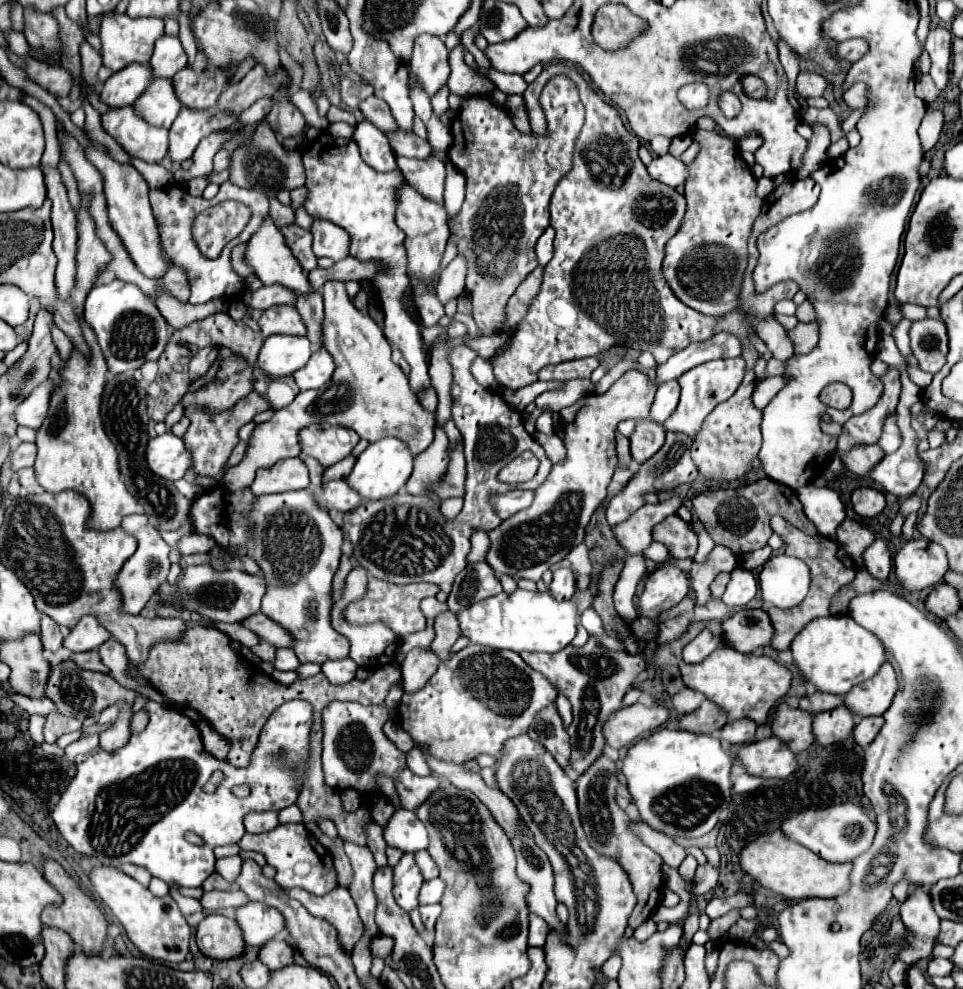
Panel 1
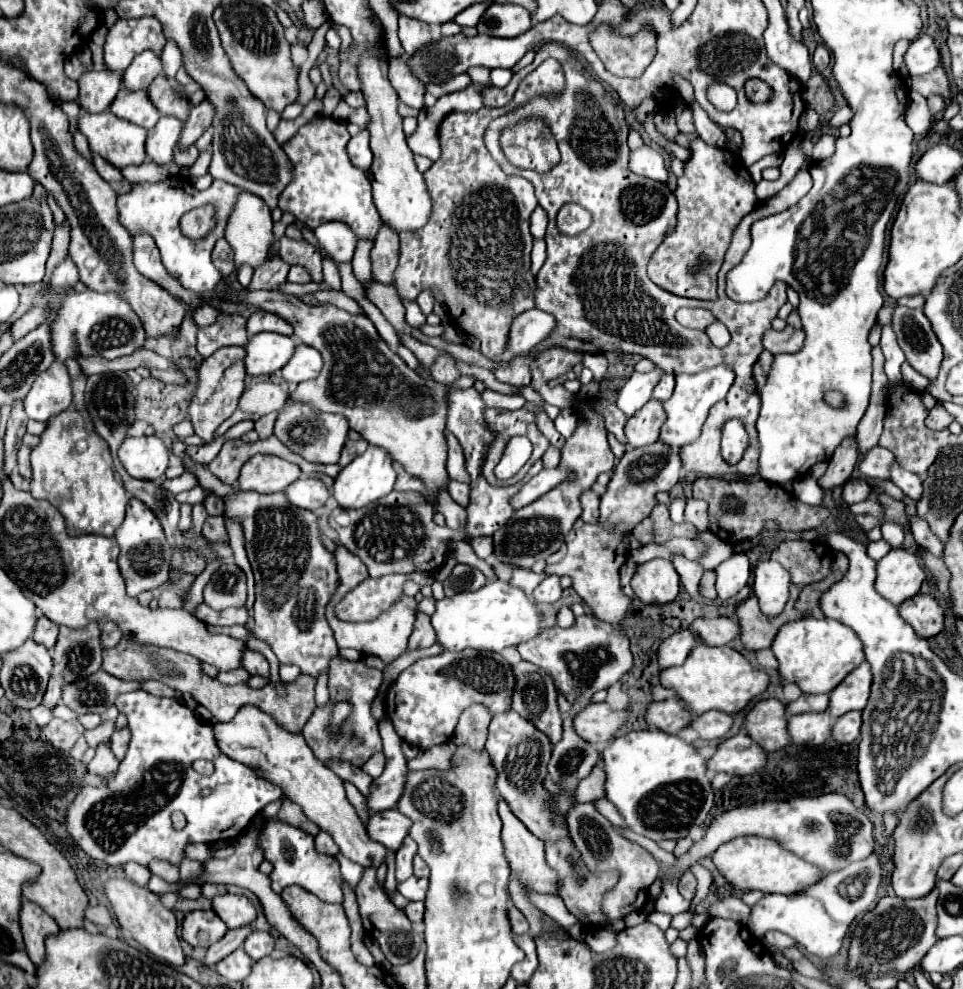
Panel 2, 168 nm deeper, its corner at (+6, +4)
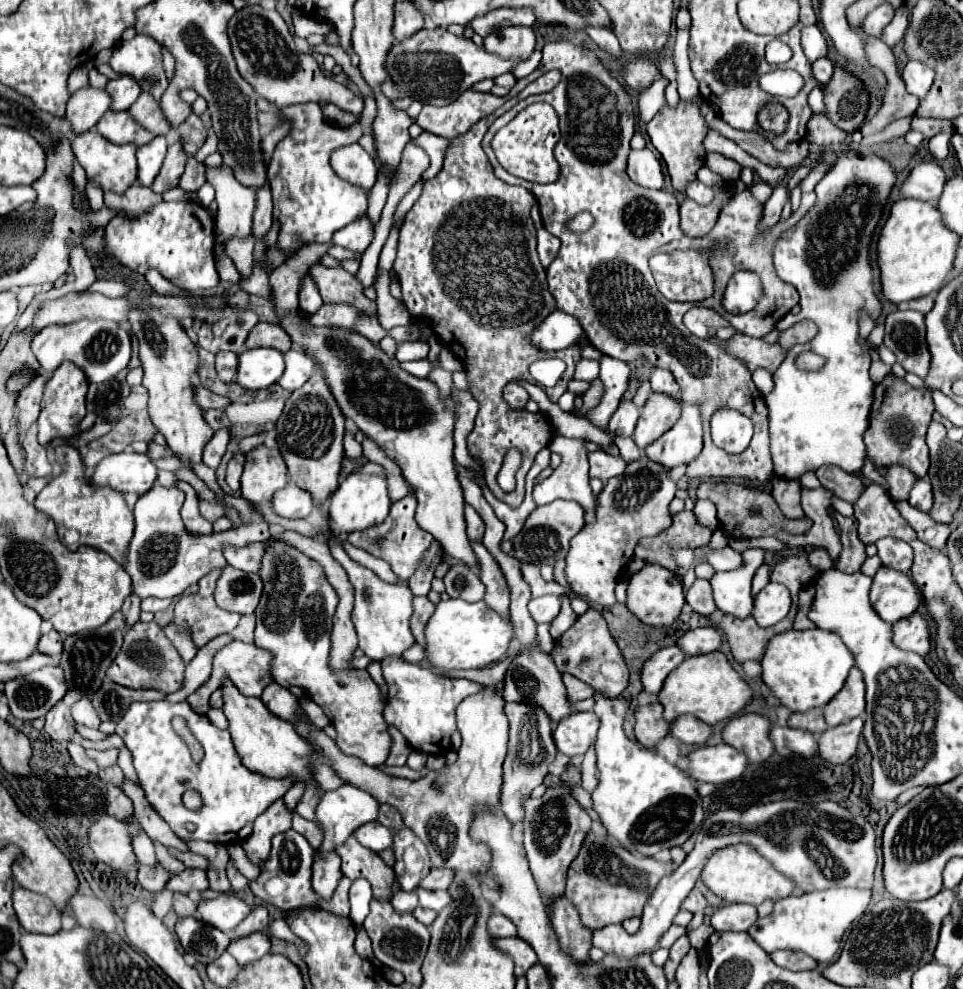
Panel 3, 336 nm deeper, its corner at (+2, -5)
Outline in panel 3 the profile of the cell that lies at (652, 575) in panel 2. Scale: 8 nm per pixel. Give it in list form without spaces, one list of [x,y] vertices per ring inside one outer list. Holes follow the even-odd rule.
[[[645,565],[641,571],[637,571],[631,579],[629,579],[629,587],[627,587],[627,609],[645,625],[659,625],[659,627],[667,627],[671,625],[683,605],[685,605],[685,593],[683,593],[683,585],[681,581],[665,567],[661,565]]]

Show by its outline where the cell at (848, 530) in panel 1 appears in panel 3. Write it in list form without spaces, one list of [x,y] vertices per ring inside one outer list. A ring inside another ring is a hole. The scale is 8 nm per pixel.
[[[701,483],[697,489],[697,499],[709,499],[715,503],[717,507],[717,519],[723,525],[723,531],[731,537],[761,537],[765,531],[767,535],[775,535],[777,531],[787,531],[791,535],[801,535],[807,533],[811,527],[811,519],[797,519],[791,521],[787,517],[783,517],[783,513],[779,511],[775,499],[759,489],[753,487],[745,487],[745,485],[737,485],[737,483]],[[753,507],[761,507],[759,515],[753,515],[751,509]]]

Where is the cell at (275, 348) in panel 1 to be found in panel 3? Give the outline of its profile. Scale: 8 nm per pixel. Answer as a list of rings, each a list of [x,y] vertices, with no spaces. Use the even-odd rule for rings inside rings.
[[[267,347],[249,349],[239,355],[239,367],[235,381],[249,391],[267,389],[269,385],[277,383],[283,375],[283,355],[281,351],[273,351]]]

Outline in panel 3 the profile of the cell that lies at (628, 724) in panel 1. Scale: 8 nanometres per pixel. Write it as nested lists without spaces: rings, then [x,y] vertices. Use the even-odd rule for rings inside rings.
[[[577,711],[567,715],[557,723],[557,729],[553,729],[553,741],[557,751],[565,753],[567,757],[583,755],[589,749],[589,745],[595,743],[597,727],[599,719],[593,711]]]

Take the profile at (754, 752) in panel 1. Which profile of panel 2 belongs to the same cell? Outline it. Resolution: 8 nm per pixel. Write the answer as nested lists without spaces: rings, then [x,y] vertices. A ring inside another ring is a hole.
[[[737,734],[719,744],[717,752],[709,760],[709,770],[727,772],[737,776],[757,774],[767,764],[767,752],[747,734]]]

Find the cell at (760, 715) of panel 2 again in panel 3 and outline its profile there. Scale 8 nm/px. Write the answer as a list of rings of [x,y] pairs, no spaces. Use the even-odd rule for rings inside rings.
[[[741,715],[733,717],[723,727],[723,743],[745,753],[749,763],[763,763],[773,753],[773,743],[769,741],[769,721],[763,715]]]

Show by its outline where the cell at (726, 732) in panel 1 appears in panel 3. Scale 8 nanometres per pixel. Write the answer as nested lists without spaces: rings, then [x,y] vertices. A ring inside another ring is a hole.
[[[681,715],[671,723],[669,735],[677,737],[683,743],[703,745],[705,739],[711,735],[711,727],[707,723],[701,723],[701,719],[693,715]]]

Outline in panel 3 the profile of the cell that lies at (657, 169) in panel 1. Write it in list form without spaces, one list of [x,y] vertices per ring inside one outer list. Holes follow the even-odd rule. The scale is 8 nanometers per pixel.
[[[649,149],[631,151],[627,159],[629,177],[633,183],[649,189],[663,189],[663,171],[657,155]]]

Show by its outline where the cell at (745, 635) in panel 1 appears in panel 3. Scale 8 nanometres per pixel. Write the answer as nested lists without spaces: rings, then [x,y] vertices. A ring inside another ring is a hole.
[[[699,627],[699,629],[689,629],[685,635],[677,639],[677,647],[685,655],[701,655],[701,653],[711,653],[721,647],[721,633],[715,627]]]

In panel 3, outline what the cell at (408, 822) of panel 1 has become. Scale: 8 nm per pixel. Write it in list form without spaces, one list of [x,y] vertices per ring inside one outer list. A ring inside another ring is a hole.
[[[371,821],[371,823],[361,825],[357,831],[353,831],[353,837],[355,837],[363,847],[379,853],[379,851],[391,847],[393,833],[391,833],[387,827],[383,827],[381,823]]]

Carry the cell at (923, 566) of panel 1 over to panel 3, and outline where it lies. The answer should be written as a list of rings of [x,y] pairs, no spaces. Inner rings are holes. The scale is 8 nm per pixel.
[[[881,567],[873,577],[869,601],[873,603],[875,613],[885,623],[897,623],[899,619],[909,617],[921,603],[917,585],[909,575]]]

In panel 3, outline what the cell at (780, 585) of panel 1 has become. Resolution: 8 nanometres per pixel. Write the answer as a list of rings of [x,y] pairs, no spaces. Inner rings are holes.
[[[767,583],[757,595],[755,595],[755,609],[753,619],[759,627],[769,627],[785,619],[791,607],[791,597],[785,585],[781,583]]]

